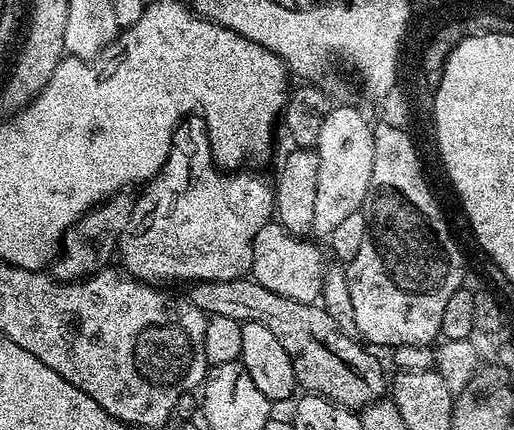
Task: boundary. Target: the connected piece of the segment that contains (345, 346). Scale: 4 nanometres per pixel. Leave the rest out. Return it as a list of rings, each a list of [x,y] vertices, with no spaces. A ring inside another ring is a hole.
[[[247,276],[226,279],[225,282],[196,281],[188,288],[188,300],[210,317],[231,318],[242,324],[257,321],[267,325],[289,354],[296,385],[302,391],[324,397],[354,412],[362,411],[384,397],[387,377],[378,358],[369,352],[371,350],[366,345],[341,330],[322,305],[284,298]]]

